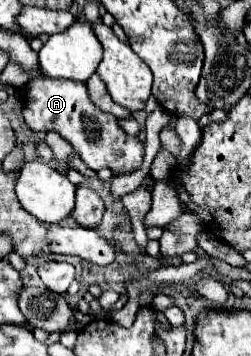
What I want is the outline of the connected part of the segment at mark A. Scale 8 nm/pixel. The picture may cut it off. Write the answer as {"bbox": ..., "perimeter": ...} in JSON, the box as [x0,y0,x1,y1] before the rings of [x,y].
{"bbox":[22,76,144,176],"perimeter":[[[40,76],[26,84],[24,100],[26,106],[22,114],[26,124],[34,132],[48,132],[48,130],[58,132],[62,138],[66,138],[72,144],[74,152],[84,160],[88,168],[100,170],[106,166],[112,170],[114,176],[120,176],[120,174],[132,174],[142,166],[144,142],[138,136],[128,136],[120,128],[118,118],[94,106],[88,88],[82,82],[78,84],[70,80],[52,80]]]}

